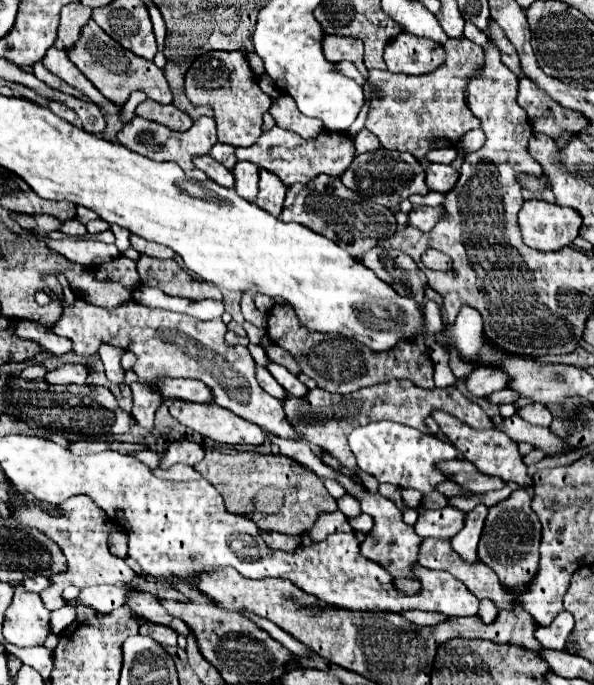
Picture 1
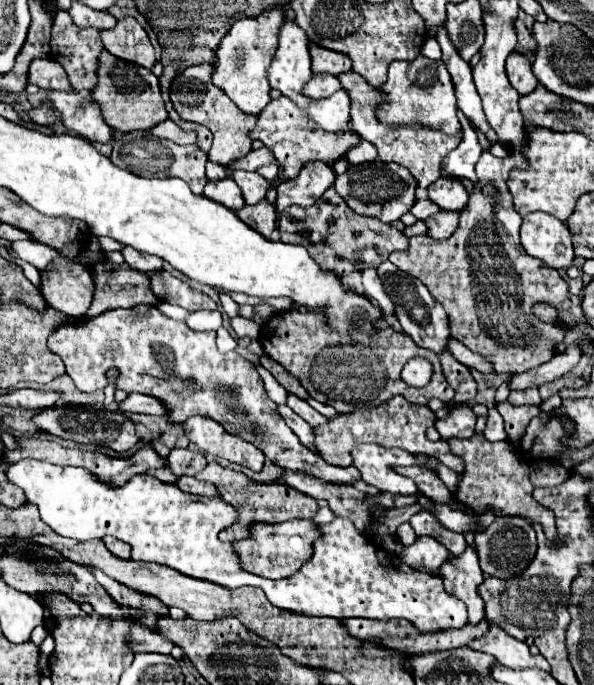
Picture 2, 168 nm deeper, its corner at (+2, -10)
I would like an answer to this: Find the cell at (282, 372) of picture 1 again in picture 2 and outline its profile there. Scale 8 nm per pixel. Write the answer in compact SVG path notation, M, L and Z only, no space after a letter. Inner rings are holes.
M288 393L288 397L286 397L286 405L288 405L294 413L298 413L306 423L310 423L312 427L326 423L326 417L324 417L324 415L320 415L318 411L314 411L304 399L300 399L300 397L292 395L292 393Z

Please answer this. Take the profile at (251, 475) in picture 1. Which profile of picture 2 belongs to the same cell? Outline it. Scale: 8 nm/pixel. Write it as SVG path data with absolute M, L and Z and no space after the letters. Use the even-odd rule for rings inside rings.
M210 461L208 467L204 471L200 471L196 477L204 479L204 481L212 481L216 485L220 497L226 503L230 503L238 513L238 521L220 531L222 541L232 543L232 541L250 537L250 525L254 525L254 523L282 523L282 521L290 521L290 519L312 519L318 511L318 501L306 493L300 493L300 491L296 491L288 485L282 485L278 481L258 483L240 471L218 465L216 461Z

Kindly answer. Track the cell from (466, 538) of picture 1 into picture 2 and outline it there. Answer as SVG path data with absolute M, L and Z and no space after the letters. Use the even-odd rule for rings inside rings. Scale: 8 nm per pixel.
M468 545L464 553L460 555L450 555L448 561L442 563L440 573L444 581L446 591L462 599L468 607L468 623L480 623L484 619L482 611L482 599L476 593L476 587L484 581L482 569L478 565L478 555L476 551Z

